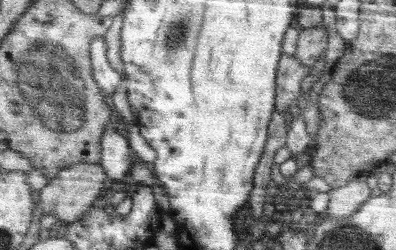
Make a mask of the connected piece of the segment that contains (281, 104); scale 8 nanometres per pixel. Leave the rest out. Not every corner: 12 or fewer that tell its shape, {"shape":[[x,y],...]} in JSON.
{"shape":[[282,53],[276,73],[276,109],[286,113],[303,98],[310,68]]}

